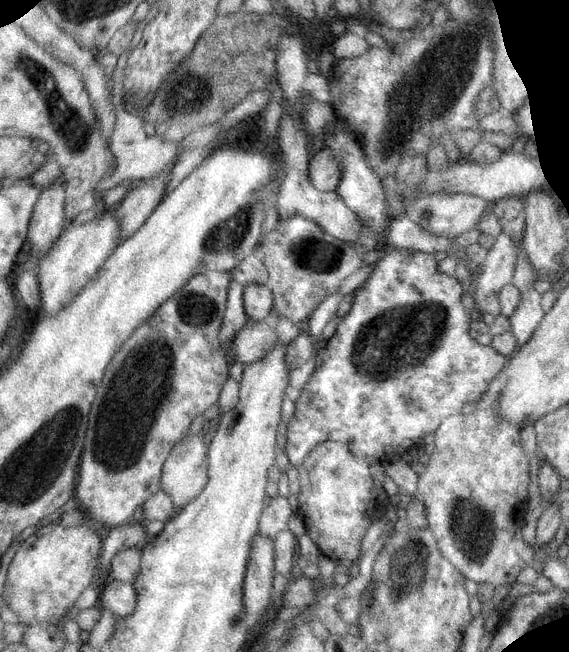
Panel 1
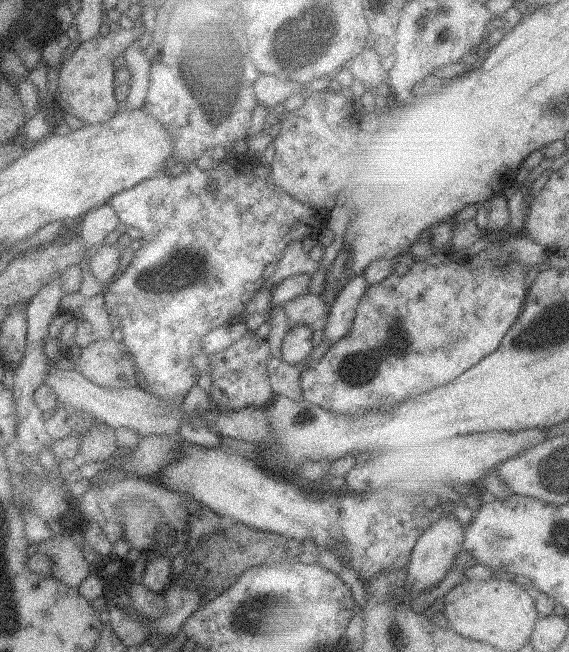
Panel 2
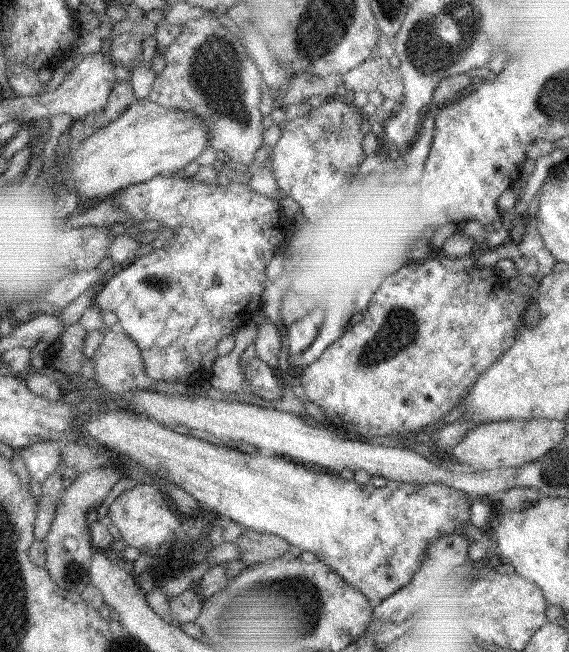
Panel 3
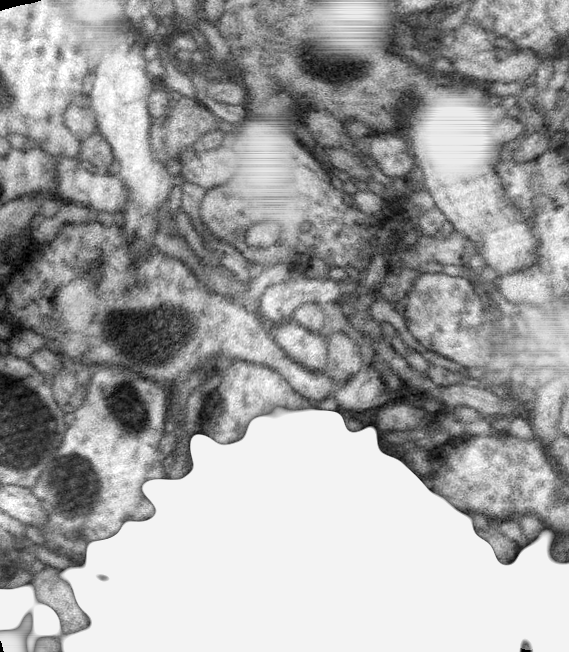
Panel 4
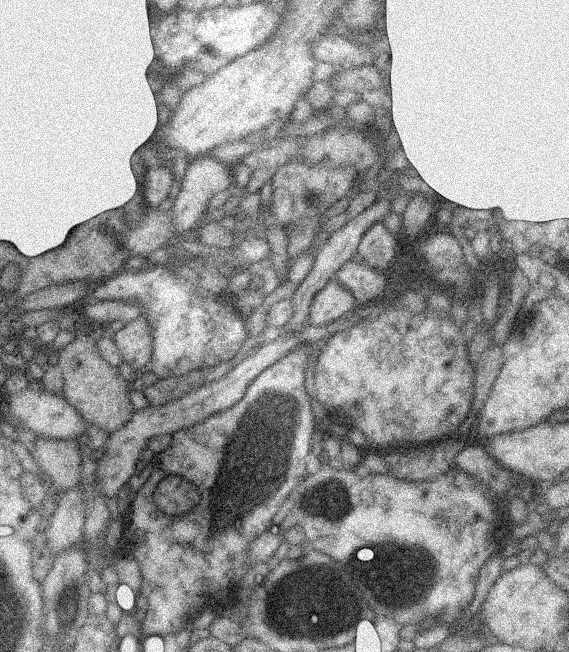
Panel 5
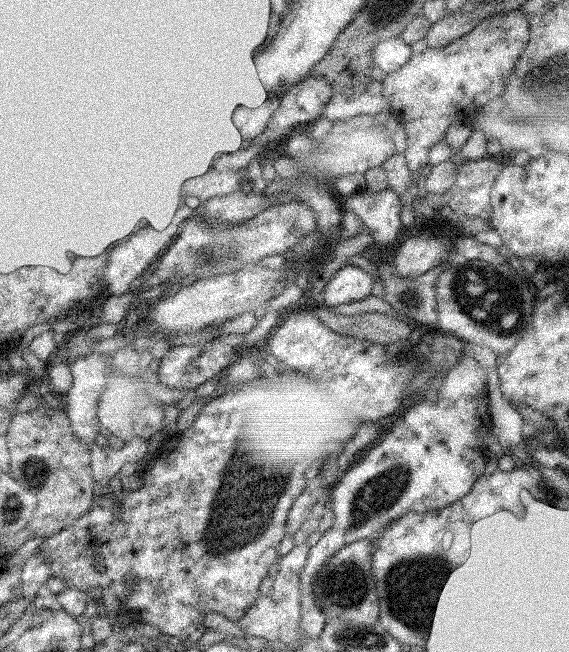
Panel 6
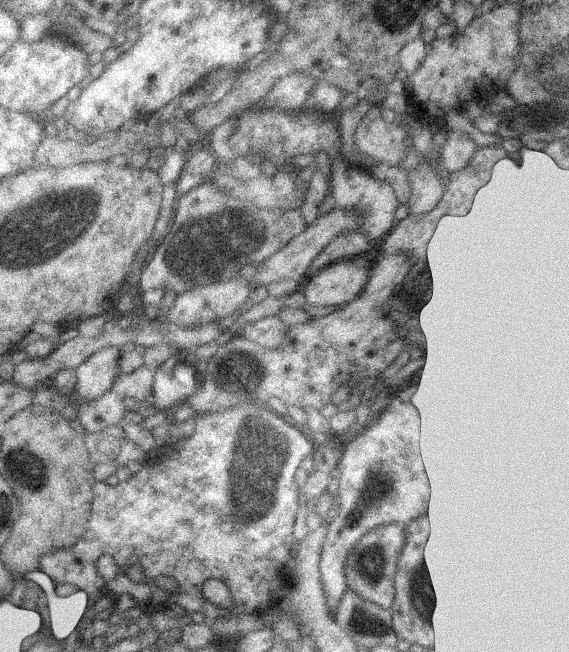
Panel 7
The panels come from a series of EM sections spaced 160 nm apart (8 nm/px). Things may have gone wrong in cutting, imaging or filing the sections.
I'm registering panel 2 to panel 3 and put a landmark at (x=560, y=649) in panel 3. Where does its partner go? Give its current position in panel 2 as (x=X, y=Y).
(x=560, y=649)

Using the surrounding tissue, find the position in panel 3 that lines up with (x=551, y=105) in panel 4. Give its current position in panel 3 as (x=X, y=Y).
(x=132, y=34)

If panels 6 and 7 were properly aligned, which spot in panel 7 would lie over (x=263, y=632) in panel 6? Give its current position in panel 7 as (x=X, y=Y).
(x=278, y=613)

